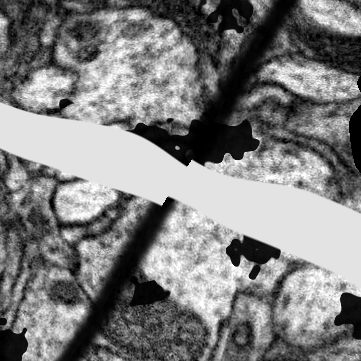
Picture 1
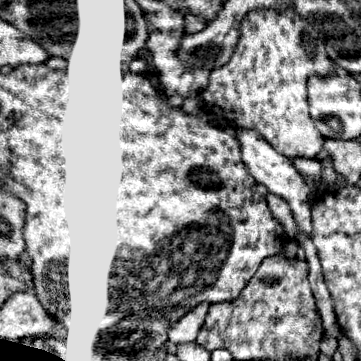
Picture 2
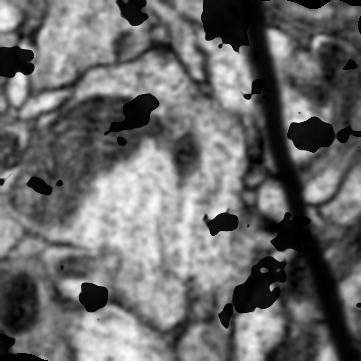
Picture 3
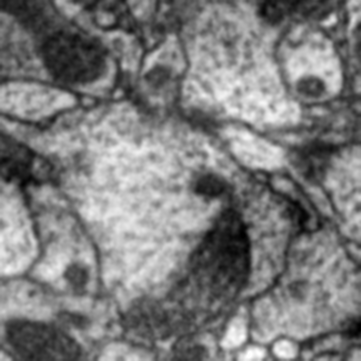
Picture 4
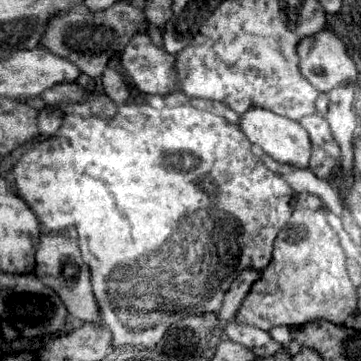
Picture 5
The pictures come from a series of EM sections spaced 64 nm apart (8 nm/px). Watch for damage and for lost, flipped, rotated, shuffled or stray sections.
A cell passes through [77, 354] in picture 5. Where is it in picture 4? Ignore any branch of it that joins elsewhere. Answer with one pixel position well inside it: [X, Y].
[119, 359]

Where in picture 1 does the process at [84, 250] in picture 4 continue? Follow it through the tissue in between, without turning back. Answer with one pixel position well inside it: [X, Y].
[247, 333]

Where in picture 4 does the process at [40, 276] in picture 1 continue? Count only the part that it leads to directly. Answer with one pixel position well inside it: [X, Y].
[323, 292]

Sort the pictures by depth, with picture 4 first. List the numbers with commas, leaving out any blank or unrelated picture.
4, 2, 3, 5, 1

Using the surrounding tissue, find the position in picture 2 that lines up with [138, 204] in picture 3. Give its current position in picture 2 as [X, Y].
[126, 199]

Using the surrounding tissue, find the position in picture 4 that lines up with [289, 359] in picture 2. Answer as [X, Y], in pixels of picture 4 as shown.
[347, 326]

